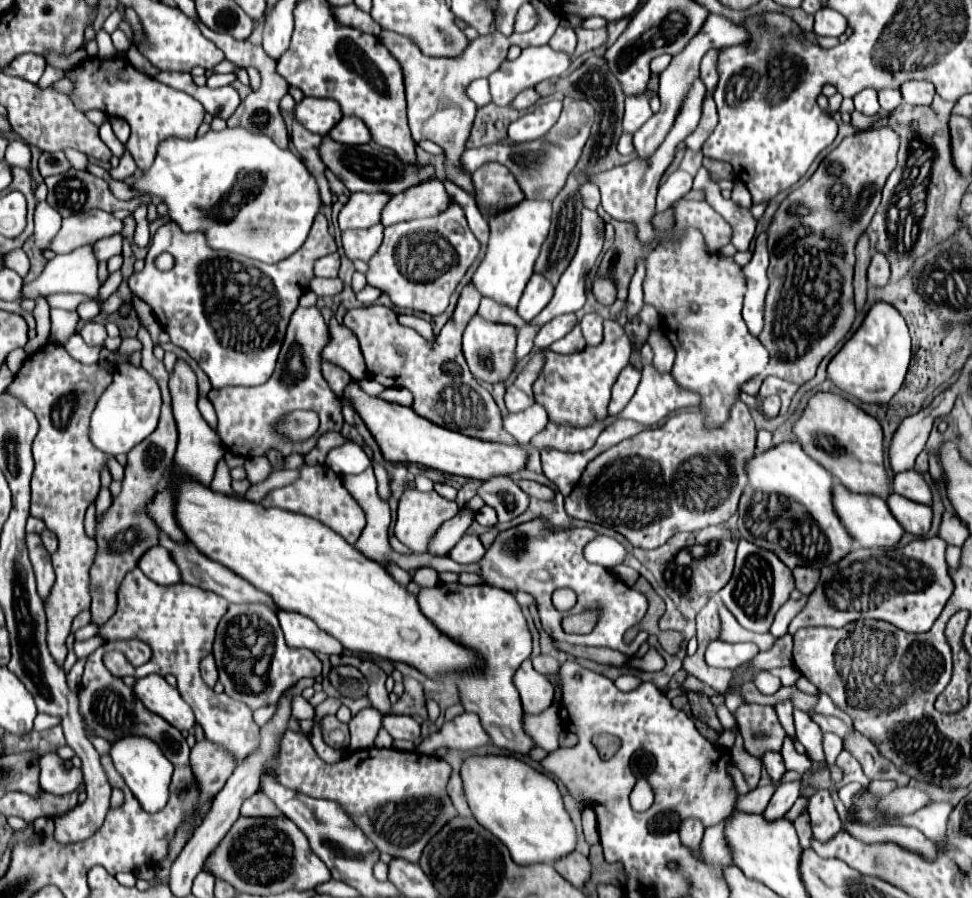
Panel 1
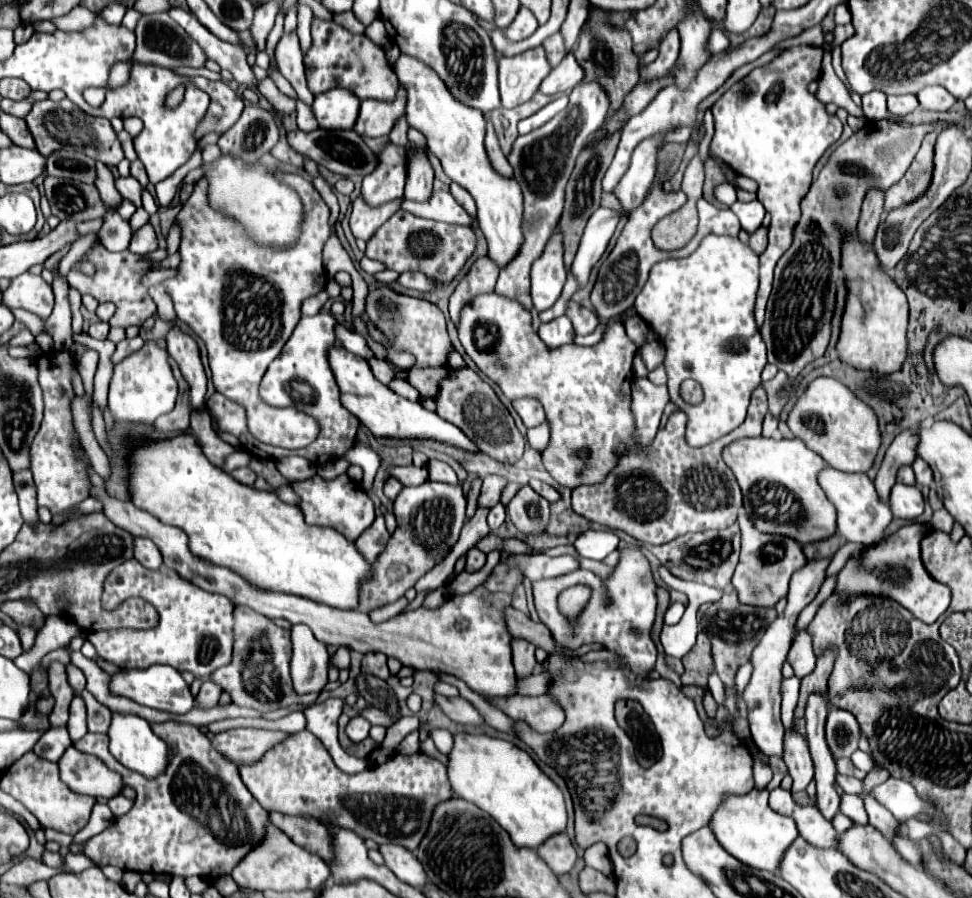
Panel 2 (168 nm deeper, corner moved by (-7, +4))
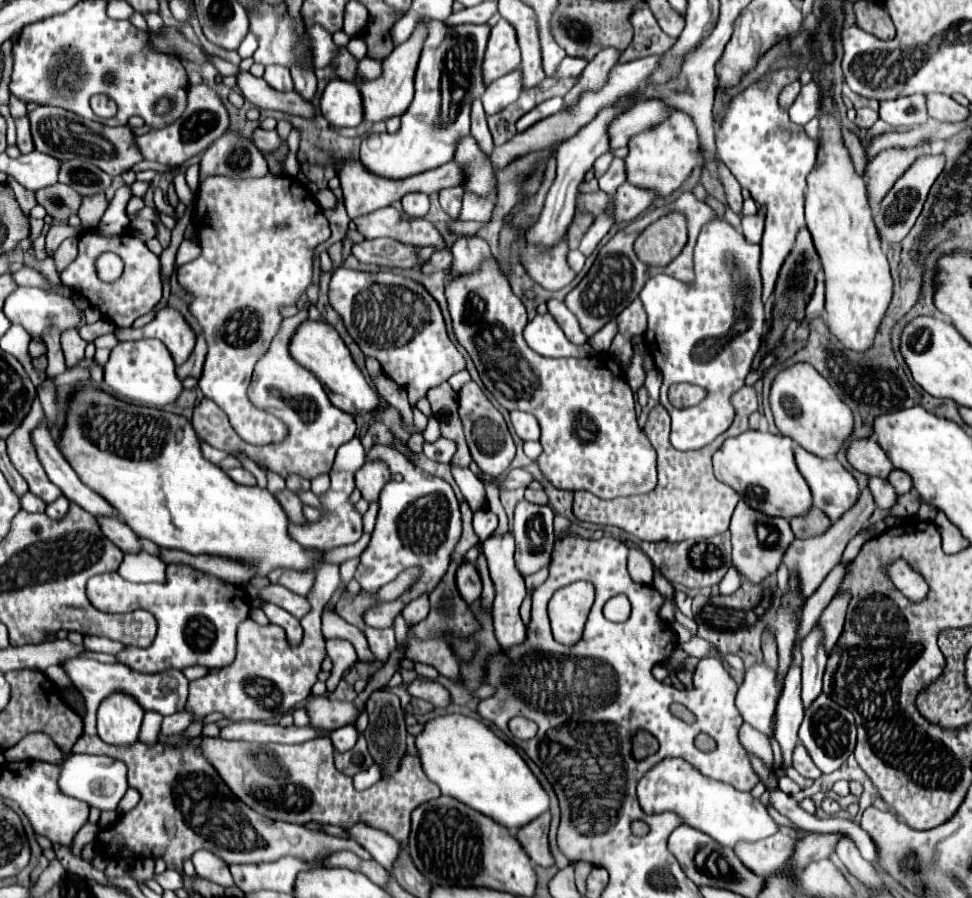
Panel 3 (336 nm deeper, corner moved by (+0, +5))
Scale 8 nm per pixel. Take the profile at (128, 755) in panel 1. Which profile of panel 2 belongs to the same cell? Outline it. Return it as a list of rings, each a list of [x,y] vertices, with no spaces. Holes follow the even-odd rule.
[[[113,713],[113,721],[109,727],[109,739],[111,739],[111,753],[113,757],[125,765],[127,769],[143,775],[145,779],[155,779],[159,777],[169,763],[169,749],[159,735],[155,735],[149,727],[149,723],[137,715],[123,715],[123,713]]]

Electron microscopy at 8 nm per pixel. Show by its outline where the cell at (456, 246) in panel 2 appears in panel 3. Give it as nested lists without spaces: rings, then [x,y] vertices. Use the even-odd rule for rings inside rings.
[[[380,208],[372,214],[364,214],[354,218],[354,224],[358,232],[372,240],[372,238],[382,238],[390,236],[406,244],[416,244],[416,246],[428,246],[436,244],[438,248],[444,248],[444,238],[442,234],[424,218],[404,218],[396,208]]]

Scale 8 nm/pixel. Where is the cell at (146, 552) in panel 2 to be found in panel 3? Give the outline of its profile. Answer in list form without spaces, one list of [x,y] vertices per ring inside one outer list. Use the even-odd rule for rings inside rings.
[[[96,516],[102,534],[112,540],[116,546],[120,546],[122,552],[126,554],[136,554],[140,552],[140,542],[138,536],[130,530],[128,524],[118,520],[116,516]]]

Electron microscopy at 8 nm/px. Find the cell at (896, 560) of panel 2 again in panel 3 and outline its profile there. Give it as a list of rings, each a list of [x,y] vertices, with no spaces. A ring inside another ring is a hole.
[[[896,560],[888,566],[888,574],[898,590],[902,590],[910,600],[920,602],[928,594],[928,584],[920,574],[916,574],[904,560]]]

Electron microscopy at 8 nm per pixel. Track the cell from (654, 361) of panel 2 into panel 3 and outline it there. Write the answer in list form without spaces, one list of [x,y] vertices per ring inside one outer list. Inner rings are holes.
[[[634,354],[632,364],[630,364],[630,368],[628,368],[628,374],[626,374],[626,380],[628,380],[628,384],[632,386],[634,392],[644,384],[644,370],[642,370],[644,356],[646,356],[646,354]]]

